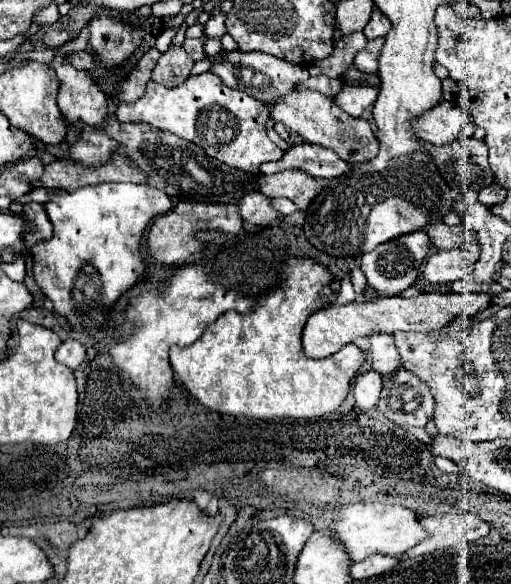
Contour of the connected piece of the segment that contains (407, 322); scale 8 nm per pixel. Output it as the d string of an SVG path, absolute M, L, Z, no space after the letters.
M421 293L419 297L389 297L379 301L353 301L347 305L329 305L307 319L303 329L303 351L311 359L323 359L337 353L343 345L359 337L395 331L439 331L455 317L471 319L491 303L489 293Z

